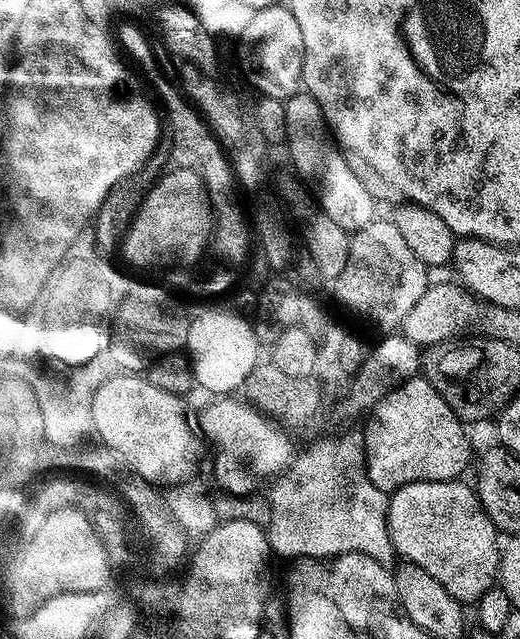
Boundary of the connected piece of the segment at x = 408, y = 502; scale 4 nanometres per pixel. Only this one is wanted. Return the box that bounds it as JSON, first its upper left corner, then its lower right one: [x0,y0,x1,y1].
[387,479,501,606]

